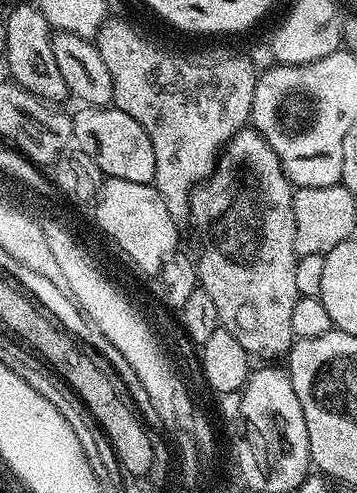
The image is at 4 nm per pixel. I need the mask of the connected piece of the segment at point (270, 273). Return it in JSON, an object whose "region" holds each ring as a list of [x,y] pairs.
{"region":[[[253,126],[240,129],[226,143],[214,165],[214,173],[197,184],[190,194],[188,224],[194,227],[194,240],[198,243],[198,283],[212,298],[219,325],[228,330],[251,357],[263,356],[266,362],[273,361],[270,360],[273,356],[285,357],[296,339],[292,330],[292,306],[296,306],[299,294],[296,290],[293,201],[294,188],[284,174],[282,163]]]}

